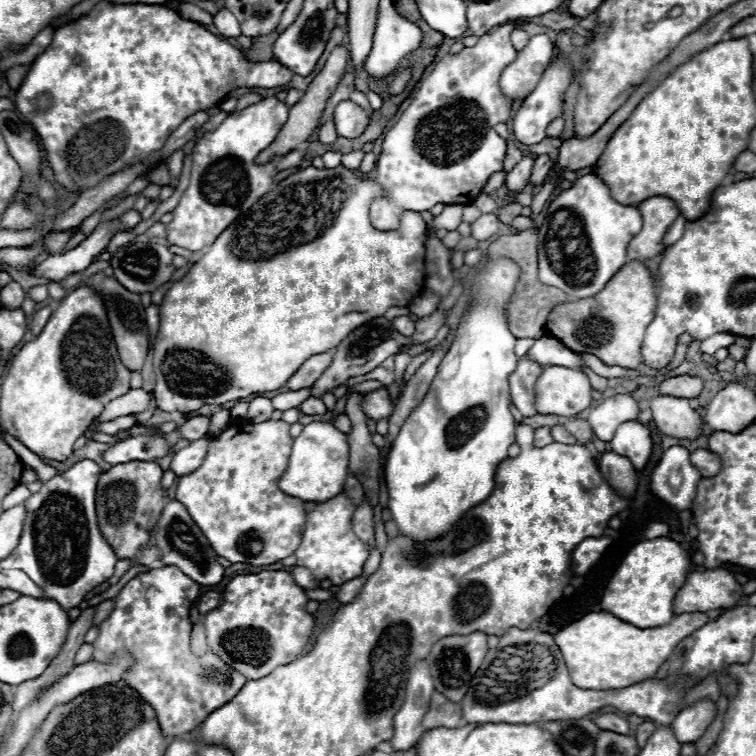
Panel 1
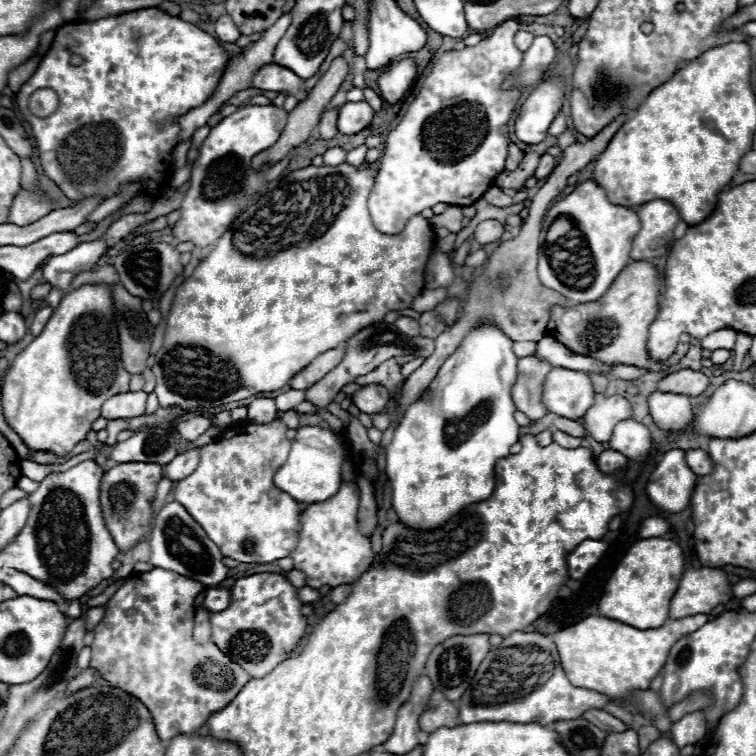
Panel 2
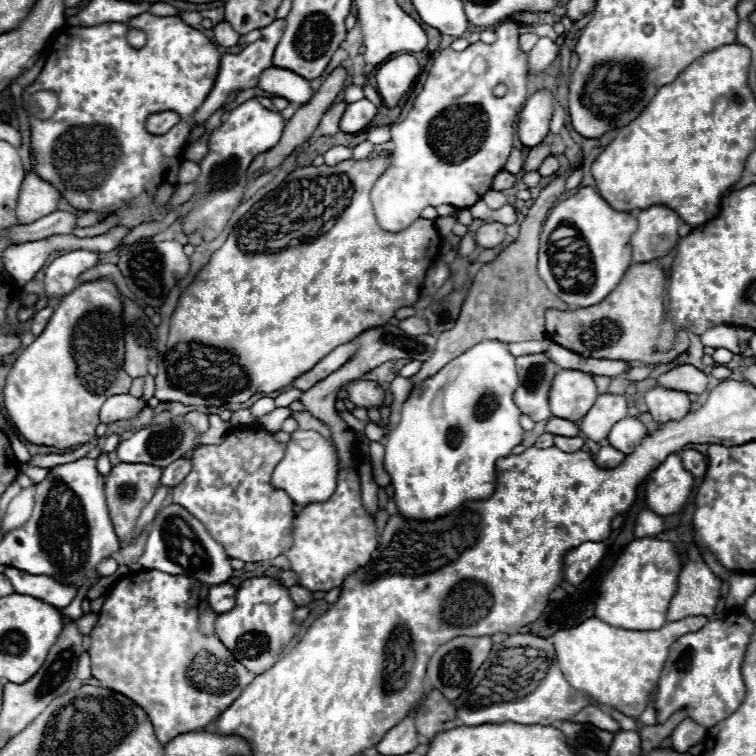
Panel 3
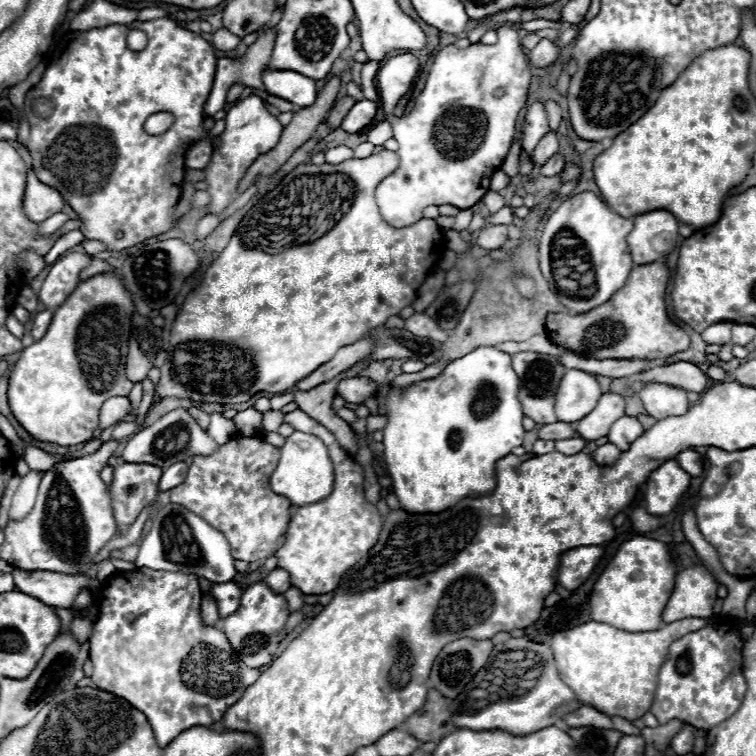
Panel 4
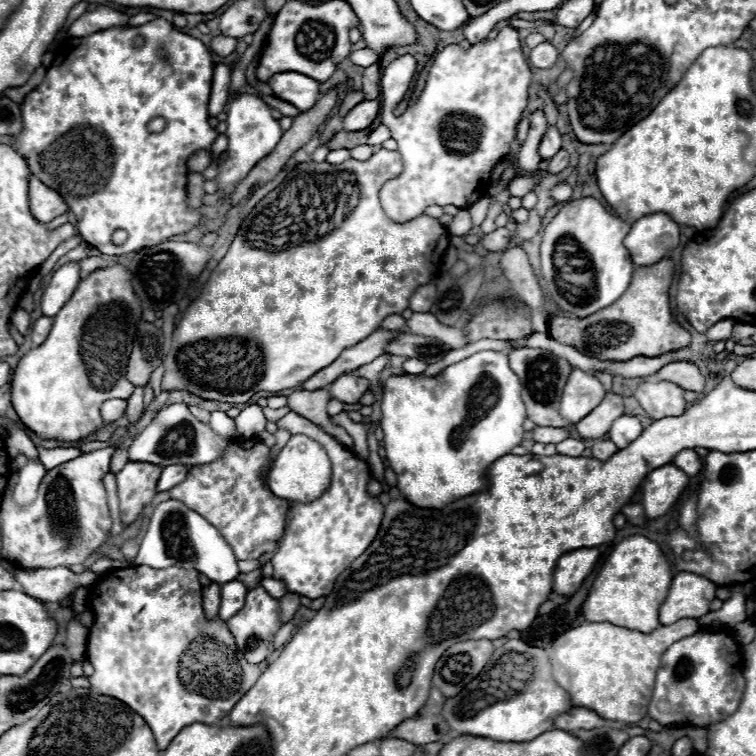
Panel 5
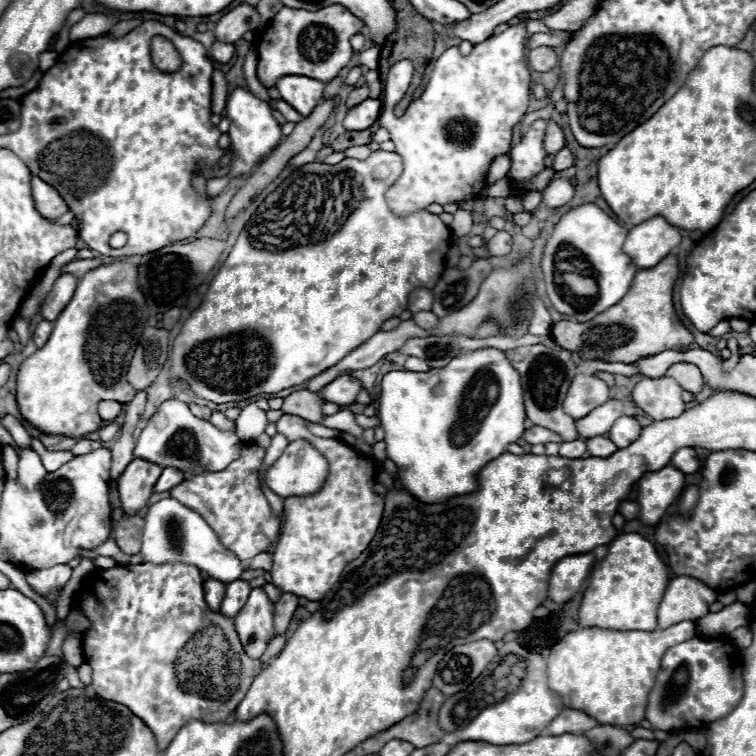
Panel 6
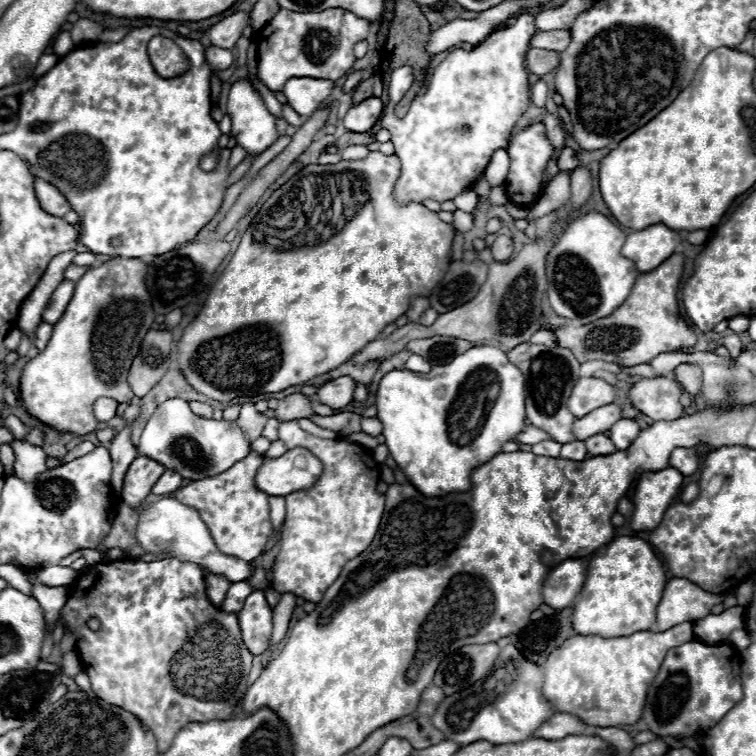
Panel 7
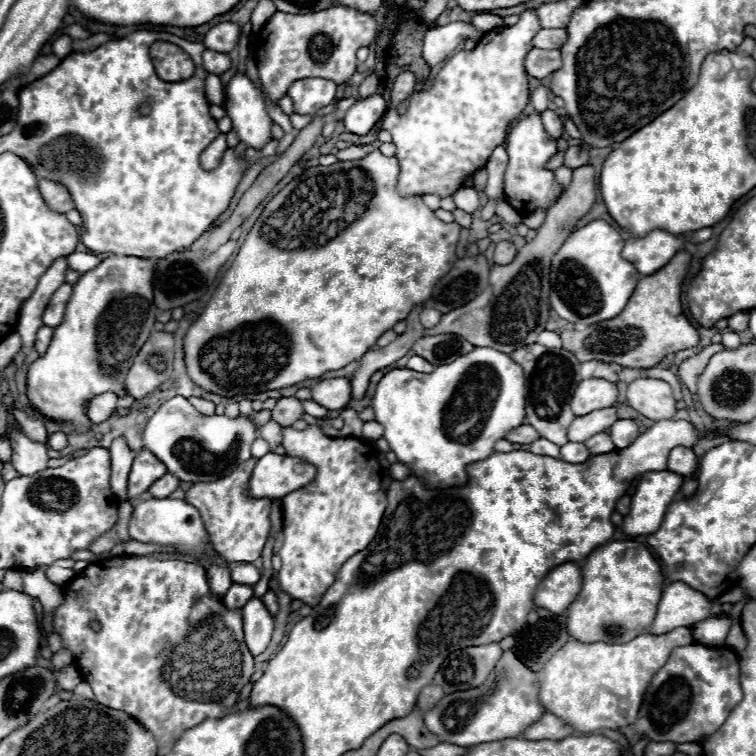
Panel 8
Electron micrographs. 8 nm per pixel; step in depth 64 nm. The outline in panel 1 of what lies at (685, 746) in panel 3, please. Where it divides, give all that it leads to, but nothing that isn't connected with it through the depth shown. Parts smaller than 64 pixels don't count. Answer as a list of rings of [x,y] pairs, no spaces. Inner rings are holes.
[[[702,700],[696,706],[682,710],[672,722],[676,740],[680,744],[696,742],[706,732],[708,724],[714,720],[714,716],[716,716],[716,704],[708,702],[708,700]]]

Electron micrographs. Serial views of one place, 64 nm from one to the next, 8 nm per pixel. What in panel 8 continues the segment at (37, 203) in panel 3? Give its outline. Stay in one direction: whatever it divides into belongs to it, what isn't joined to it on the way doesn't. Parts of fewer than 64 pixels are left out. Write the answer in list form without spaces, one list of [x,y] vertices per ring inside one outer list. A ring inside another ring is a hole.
[[[40,178],[38,180],[38,188],[40,188],[40,194],[42,198],[50,204],[50,208],[54,208],[56,212],[68,212],[74,208],[74,202],[72,202],[72,196],[70,192],[66,190],[66,186],[54,182],[54,180],[48,180],[48,178]]]

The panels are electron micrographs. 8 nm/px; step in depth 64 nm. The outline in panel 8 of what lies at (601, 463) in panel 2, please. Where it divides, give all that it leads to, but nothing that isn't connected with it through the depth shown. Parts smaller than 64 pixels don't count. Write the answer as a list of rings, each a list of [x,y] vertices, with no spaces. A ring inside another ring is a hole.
[[[606,432],[594,434],[594,436],[588,438],[584,444],[588,446],[588,450],[590,450],[592,456],[594,456],[594,454],[606,454],[606,452],[612,452],[612,450],[614,450],[614,444],[612,444],[612,440],[610,440],[610,436],[608,436]]]

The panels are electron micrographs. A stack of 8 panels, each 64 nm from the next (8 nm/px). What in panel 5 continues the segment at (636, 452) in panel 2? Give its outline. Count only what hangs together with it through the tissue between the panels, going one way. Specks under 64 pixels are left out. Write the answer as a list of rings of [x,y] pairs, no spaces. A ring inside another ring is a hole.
[[[624,414],[612,424],[612,428],[608,432],[608,438],[612,438],[612,442],[616,442],[616,446],[626,448],[632,440],[636,440],[642,434],[642,430],[644,428],[642,428],[642,424],[636,416],[626,416]]]

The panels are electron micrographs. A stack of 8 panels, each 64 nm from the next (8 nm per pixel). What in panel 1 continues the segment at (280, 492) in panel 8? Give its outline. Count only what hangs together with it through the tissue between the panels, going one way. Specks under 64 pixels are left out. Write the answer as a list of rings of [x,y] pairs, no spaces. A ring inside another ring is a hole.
[[[328,422],[306,424],[298,438],[294,438],[292,454],[286,472],[280,476],[278,486],[284,494],[304,502],[326,502],[342,492],[348,474],[348,436]]]

